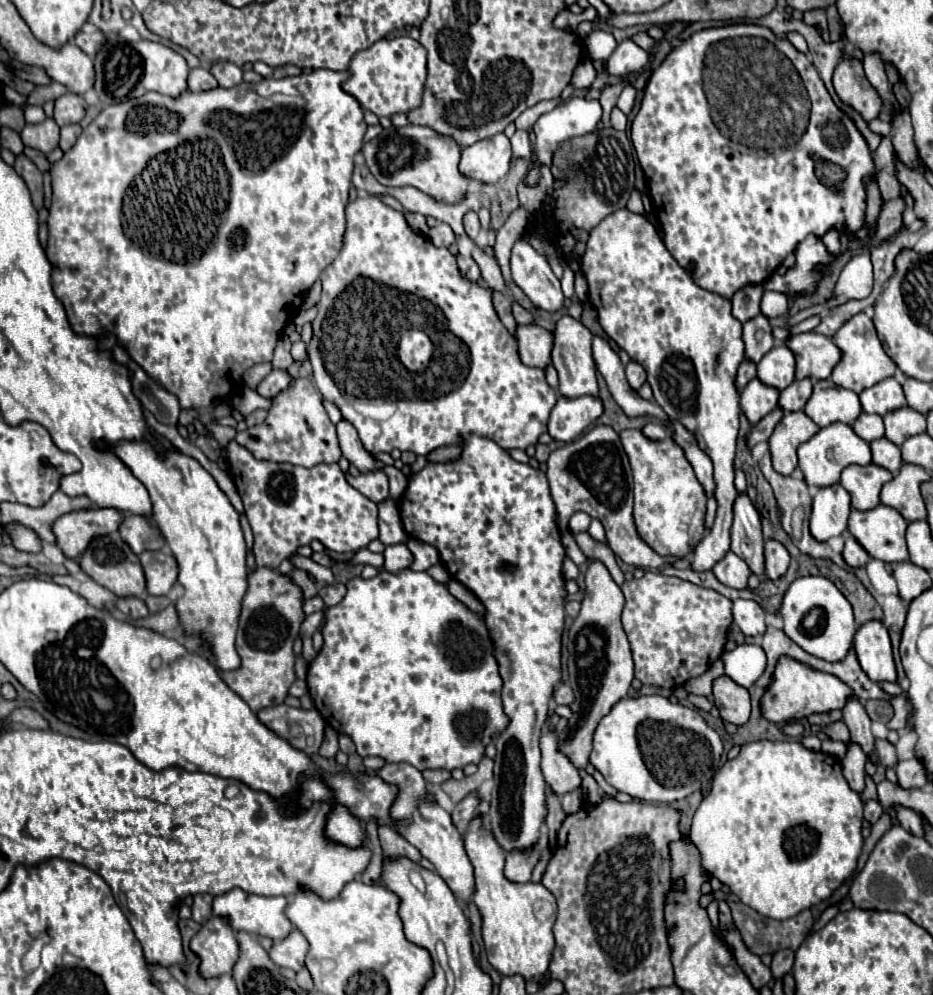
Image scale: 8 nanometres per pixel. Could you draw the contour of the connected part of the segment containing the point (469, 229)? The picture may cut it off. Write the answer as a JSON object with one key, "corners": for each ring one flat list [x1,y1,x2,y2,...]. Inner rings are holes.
{"corners":[[470,211,470,213,464,215,464,229,466,229,466,235,470,239,476,239,476,235,480,231,480,221,478,221,478,215,474,211]]}

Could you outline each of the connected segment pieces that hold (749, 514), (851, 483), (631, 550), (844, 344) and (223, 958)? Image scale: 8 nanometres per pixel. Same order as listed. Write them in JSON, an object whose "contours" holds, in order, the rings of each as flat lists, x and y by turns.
{"contours":[[[738,493,734,501,734,523,732,523,732,551,748,563,754,575,764,573,764,539,762,523,756,507,746,493]],[[848,465,842,471,840,485,850,493,852,507,858,511,874,509,880,503,880,489,884,483,892,479,888,469,880,469,880,465]],[[598,425,586,435,566,443,548,457,546,477,556,503,558,527,564,531,574,511,584,511,598,519,606,529,606,543,618,559,640,569,660,569,666,559,650,549,634,531,632,479,628,459,622,451,618,433,608,425]],[[862,311,862,313,856,313,854,317,850,317,838,331,836,335,832,337,834,343,838,345,838,349,842,351,842,359,840,363,834,367,832,371,832,381,840,387,846,387,846,389,852,389,854,393,860,393,862,389,868,389,888,377,894,377,896,373,896,363,886,355,878,335,876,335,876,329,874,329,874,323,872,319]],[[210,917,190,941,192,953,198,955,198,973,204,979,220,977,232,971,238,959,238,941,230,925,220,917]]]}

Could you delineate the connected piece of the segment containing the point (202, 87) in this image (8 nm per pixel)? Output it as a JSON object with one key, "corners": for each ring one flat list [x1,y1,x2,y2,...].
{"corners":[[204,67,190,69,190,73,188,73,190,91,206,91,206,89,214,89,214,87,218,87,218,81,210,75,208,69,204,69]]}

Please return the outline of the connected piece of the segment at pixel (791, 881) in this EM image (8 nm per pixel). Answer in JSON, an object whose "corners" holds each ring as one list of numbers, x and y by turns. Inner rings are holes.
{"corners":[[754,741,754,743,742,745,738,757,732,761,726,761,722,765,722,769,716,773,716,777,712,779,710,793,704,797,704,801,696,809,688,837,698,847,706,873,720,879,724,885,728,885,730,891,734,895,738,895,744,905,752,907,754,911,758,911,764,917,788,919,788,917,798,915,804,909,810,909,812,905,828,899,844,883,844,879,856,869,856,861,858,861,858,855,862,851,862,833,860,833,860,829,862,829,862,807,864,805,860,801,860,795,850,789,848,781,842,775,840,759,826,755,822,751,810,751,796,741,792,741,792,743,786,743,786,741]]}

